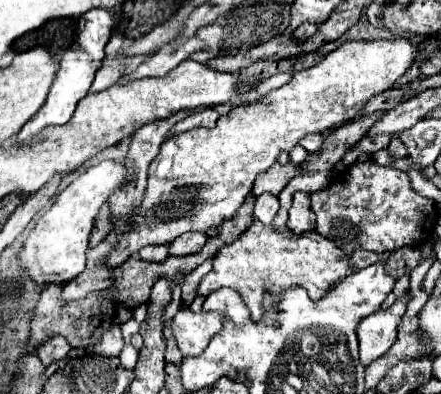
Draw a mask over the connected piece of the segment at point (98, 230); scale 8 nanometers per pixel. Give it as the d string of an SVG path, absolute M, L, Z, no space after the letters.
M103 204L103 208L99 210L97 218L95 218L95 228L91 232L91 246L97 246L101 240L105 240L113 230L113 222L111 222L111 212L109 212L109 204Z

